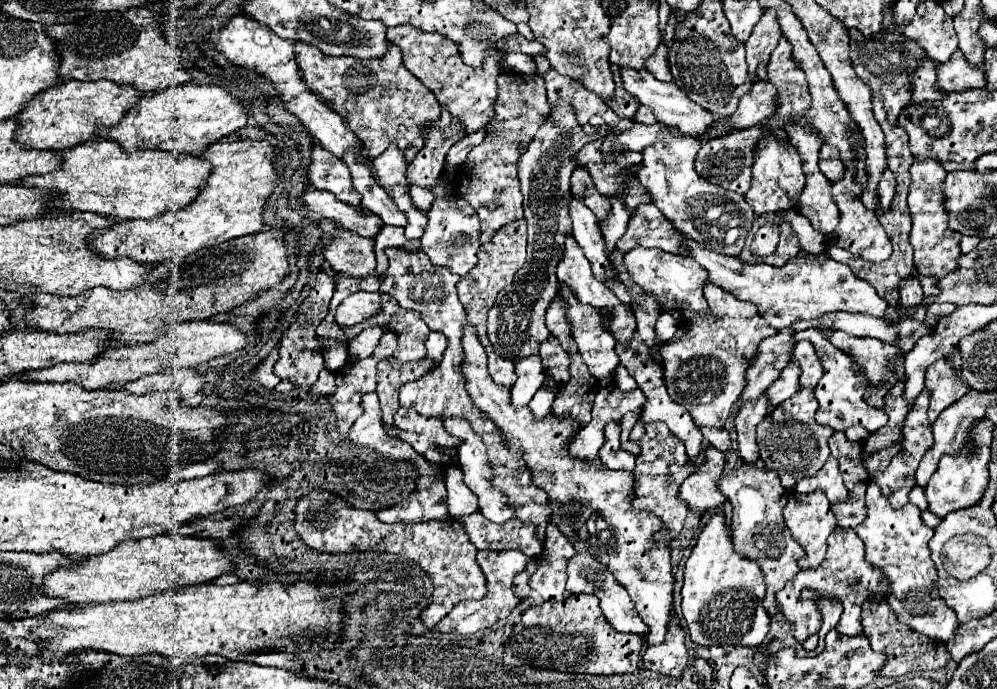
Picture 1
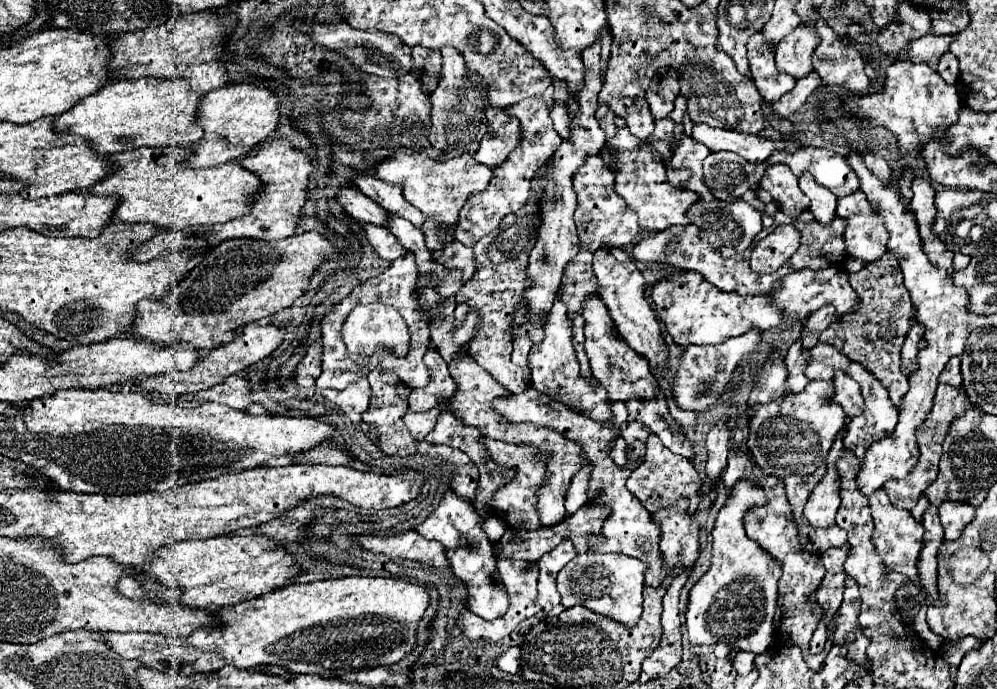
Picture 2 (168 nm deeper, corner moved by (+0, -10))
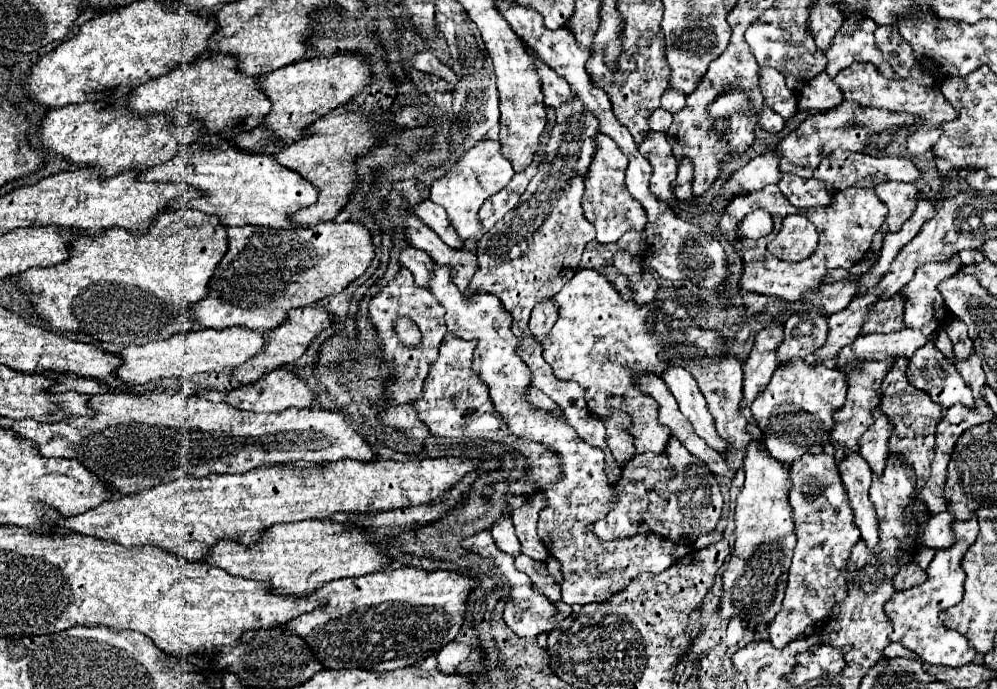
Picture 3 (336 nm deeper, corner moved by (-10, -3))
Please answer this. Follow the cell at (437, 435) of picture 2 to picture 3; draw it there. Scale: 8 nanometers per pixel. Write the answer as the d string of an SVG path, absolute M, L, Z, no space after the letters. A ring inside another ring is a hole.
M448 332L443 338L439 359L431 365L429 387L423 397L415 401L417 417L439 437L479 437L493 439L499 429L505 427L503 417L495 411L489 387L473 371L475 341L466 341Z

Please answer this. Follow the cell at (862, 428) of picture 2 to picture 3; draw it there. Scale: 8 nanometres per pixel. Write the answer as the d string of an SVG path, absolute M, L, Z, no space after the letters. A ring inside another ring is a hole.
M877 407L875 409L875 423L859 439L859 453L861 453L861 457L865 457L865 461L869 463L871 471L875 475L881 475L885 471L887 441L889 441L891 431L893 431L893 427L891 427L889 419Z

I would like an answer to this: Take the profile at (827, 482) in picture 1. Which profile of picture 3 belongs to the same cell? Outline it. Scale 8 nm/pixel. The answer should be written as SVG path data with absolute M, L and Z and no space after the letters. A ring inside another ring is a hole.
M805 453L801 459L795 459L791 463L791 481L793 487L789 491L789 503L795 511L795 535L797 535L797 545L795 545L795 555L793 563L789 569L789 579L787 579L787 591L783 599L783 607L773 619L773 625L769 625L769 641L777 647L785 647L789 641L797 639L805 627L815 625L817 621L825 619L831 607L845 597L847 591L847 559L851 555L853 541L859 541L859 529L853 523L853 511L847 501L847 493L843 487L843 481L839 477L837 465L831 455L819 453L819 455L809 455Z

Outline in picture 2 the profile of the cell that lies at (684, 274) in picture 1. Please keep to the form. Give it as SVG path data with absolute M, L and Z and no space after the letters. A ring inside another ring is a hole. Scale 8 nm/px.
M677 272L665 280L659 280L651 288L649 296L655 304L655 312L659 320L667 326L669 336L675 344L721 344L731 336L745 334L749 328L757 326L761 330L769 330L777 326L783 314L767 304L765 296L739 296L737 292L723 292L709 282L703 280L697 272Z

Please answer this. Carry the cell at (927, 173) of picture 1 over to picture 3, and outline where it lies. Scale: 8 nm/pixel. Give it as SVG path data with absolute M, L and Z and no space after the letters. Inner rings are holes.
M959 255L943 263L925 263L915 269L915 277L901 289L905 293L903 321L909 329L921 329L923 335L933 335L945 321L943 299L937 283L957 273L961 267Z

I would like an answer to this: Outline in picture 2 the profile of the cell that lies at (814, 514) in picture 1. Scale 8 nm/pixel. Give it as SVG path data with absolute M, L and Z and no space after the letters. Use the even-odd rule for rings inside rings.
M841 430L839 436L835 438L835 444L831 446L829 456L827 456L827 474L821 478L817 488L811 492L811 496L805 504L805 510L803 510L805 520L815 528L829 528L835 524L835 514L837 514L837 508L841 502L839 476L835 470L835 462L839 458L841 450L845 448L843 436L845 436L845 430Z

